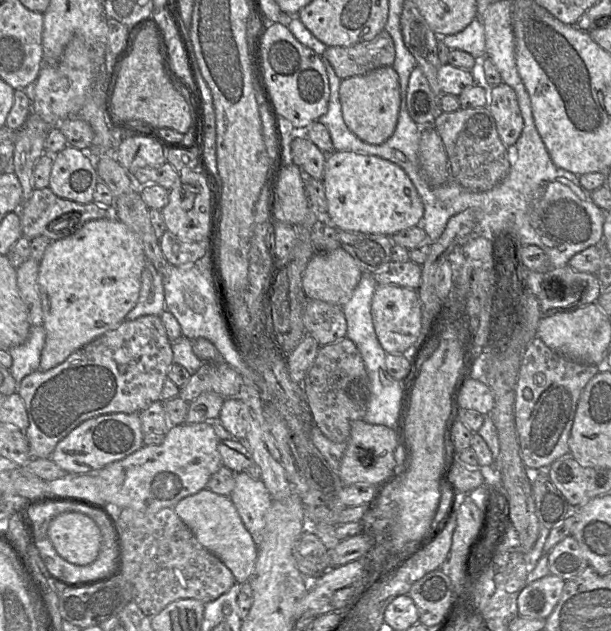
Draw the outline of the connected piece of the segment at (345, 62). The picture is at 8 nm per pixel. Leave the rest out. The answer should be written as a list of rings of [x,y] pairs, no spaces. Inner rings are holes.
[[[382,30],[369,41],[359,42],[352,46],[327,47],[323,56],[329,61],[336,76],[342,80],[365,74],[379,67],[392,66],[395,50],[390,35],[385,30]]]

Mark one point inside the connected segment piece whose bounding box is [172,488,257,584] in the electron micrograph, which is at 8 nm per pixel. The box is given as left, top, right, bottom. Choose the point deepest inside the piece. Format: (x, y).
(213, 519)

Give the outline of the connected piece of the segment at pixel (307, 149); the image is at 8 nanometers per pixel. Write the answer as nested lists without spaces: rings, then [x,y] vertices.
[[[291,133],[290,149],[292,162],[310,177],[322,180],[325,154],[304,133]]]

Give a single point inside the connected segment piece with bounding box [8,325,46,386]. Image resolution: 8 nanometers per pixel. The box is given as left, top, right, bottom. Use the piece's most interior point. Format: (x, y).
(25, 357)

